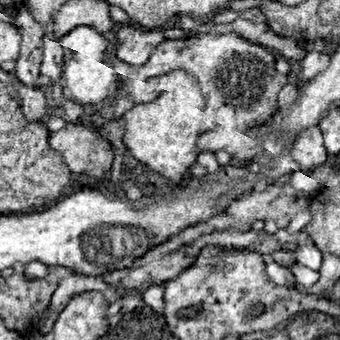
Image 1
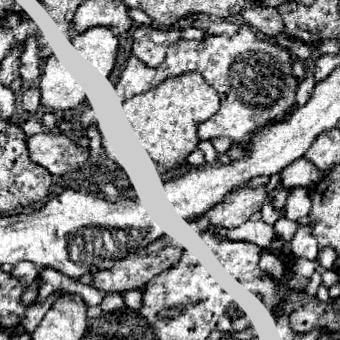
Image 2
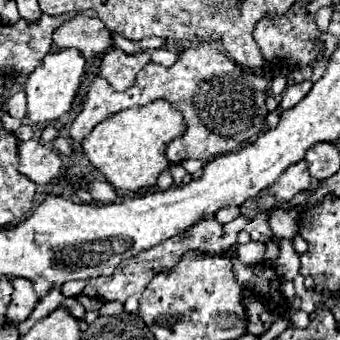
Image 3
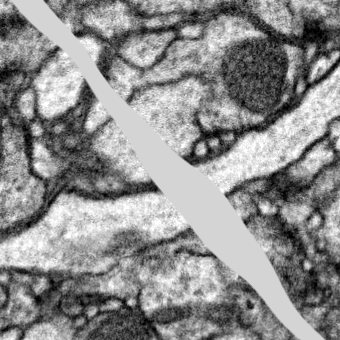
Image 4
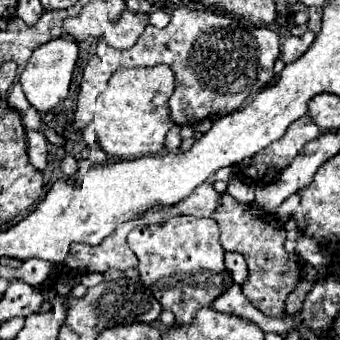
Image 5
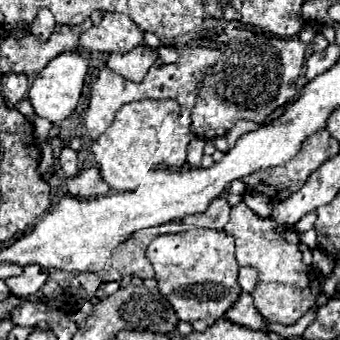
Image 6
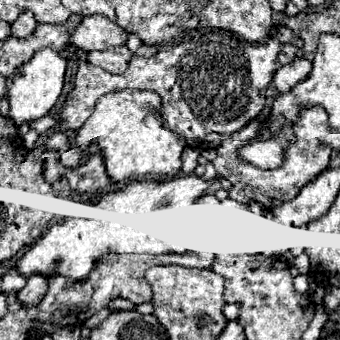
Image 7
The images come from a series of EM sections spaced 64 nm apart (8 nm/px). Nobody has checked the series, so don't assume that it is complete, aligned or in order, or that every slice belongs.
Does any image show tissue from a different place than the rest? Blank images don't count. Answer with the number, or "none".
none

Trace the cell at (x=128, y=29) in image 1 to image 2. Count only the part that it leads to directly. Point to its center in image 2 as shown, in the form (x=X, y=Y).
(x=150, y=44)

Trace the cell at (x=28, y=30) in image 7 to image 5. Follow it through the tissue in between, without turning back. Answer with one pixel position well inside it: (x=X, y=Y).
(x=30, y=10)

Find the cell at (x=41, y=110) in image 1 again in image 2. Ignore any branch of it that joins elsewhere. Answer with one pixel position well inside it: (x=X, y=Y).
(x=1, y=97)

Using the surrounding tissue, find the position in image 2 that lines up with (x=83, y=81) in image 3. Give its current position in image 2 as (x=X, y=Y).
(x=112, y=59)

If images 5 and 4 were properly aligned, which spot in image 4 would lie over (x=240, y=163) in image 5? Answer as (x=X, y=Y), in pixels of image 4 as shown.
(x=263, y=179)

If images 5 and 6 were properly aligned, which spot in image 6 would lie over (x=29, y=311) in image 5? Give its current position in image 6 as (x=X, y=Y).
(x=34, y=321)

